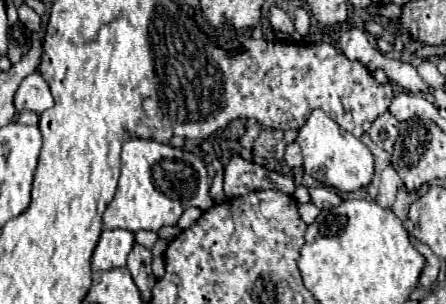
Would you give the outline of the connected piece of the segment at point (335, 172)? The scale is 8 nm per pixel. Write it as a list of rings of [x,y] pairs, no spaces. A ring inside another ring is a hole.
[[[314,110],[306,124],[300,128],[296,142],[302,146],[304,170],[314,180],[332,186],[340,192],[354,192],[372,182],[374,156],[372,152],[350,132],[342,130],[324,110]]]

